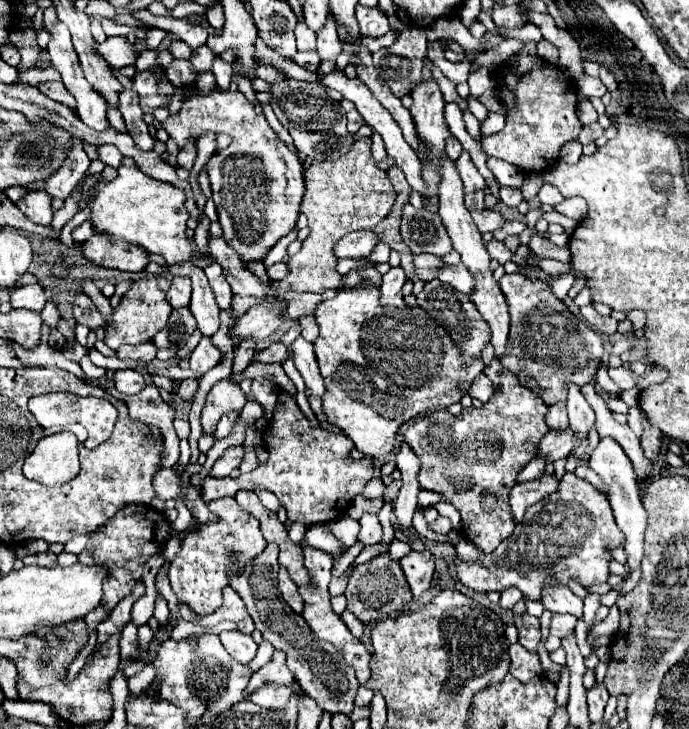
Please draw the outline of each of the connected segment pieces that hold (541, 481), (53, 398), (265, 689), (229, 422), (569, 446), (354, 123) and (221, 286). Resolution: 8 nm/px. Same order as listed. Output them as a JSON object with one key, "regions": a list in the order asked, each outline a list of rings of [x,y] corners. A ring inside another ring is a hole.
{"regions":[[[[547,472],[539,474],[537,478],[533,478],[529,482],[517,484],[511,490],[511,496],[509,496],[515,522],[521,522],[527,506],[531,506],[531,504],[535,504],[535,502],[551,496],[553,492],[557,492],[557,488],[559,488],[557,474],[547,474]]],[[[53,392],[53,394],[41,394],[41,396],[33,396],[29,400],[29,410],[35,416],[35,420],[39,422],[39,426],[47,428],[47,430],[59,430],[65,428],[69,424],[83,424],[89,432],[87,440],[85,440],[85,448],[97,448],[99,444],[103,444],[115,426],[117,420],[117,408],[105,400],[105,398],[81,398],[81,396],[73,396],[69,392]]],[[[263,684],[261,688],[257,688],[249,700],[253,704],[259,704],[261,708],[269,708],[269,710],[283,710],[289,702],[291,696],[291,686],[279,686],[279,684]]],[[[231,412],[223,416],[217,425],[214,440],[219,441],[225,438],[225,436],[228,436],[231,433],[231,430],[233,429],[233,426],[235,425],[235,422],[239,416],[240,413],[238,412]]],[[[571,428],[555,430],[555,432],[549,432],[549,436],[545,436],[545,440],[541,440],[537,454],[545,456],[549,462],[553,462],[557,458],[569,456],[569,452],[575,448],[575,444],[577,444],[577,432],[573,432]]],[[[341,100],[341,106],[343,106],[343,108],[345,108],[345,112],[347,112],[347,120],[349,120],[347,128],[349,128],[349,132],[351,132],[351,134],[355,134],[355,132],[363,126],[363,116],[357,112],[355,104],[353,104],[353,102],[349,102],[349,100]]],[[[215,262],[215,264],[205,268],[205,274],[209,278],[209,284],[211,284],[213,292],[215,292],[215,300],[219,304],[219,308],[229,308],[231,300],[233,300],[233,294],[231,294],[231,286],[225,280],[225,274],[223,274],[221,266]]]]}

